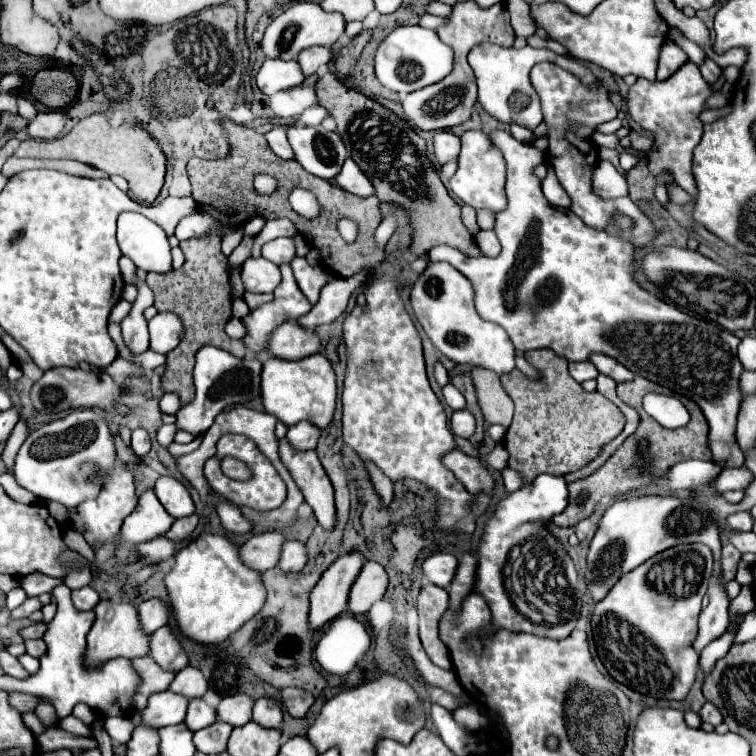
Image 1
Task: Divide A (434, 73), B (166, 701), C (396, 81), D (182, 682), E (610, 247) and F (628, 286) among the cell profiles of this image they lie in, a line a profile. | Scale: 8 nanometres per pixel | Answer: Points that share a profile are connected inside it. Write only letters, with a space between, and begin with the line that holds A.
A C
B
D
E F

